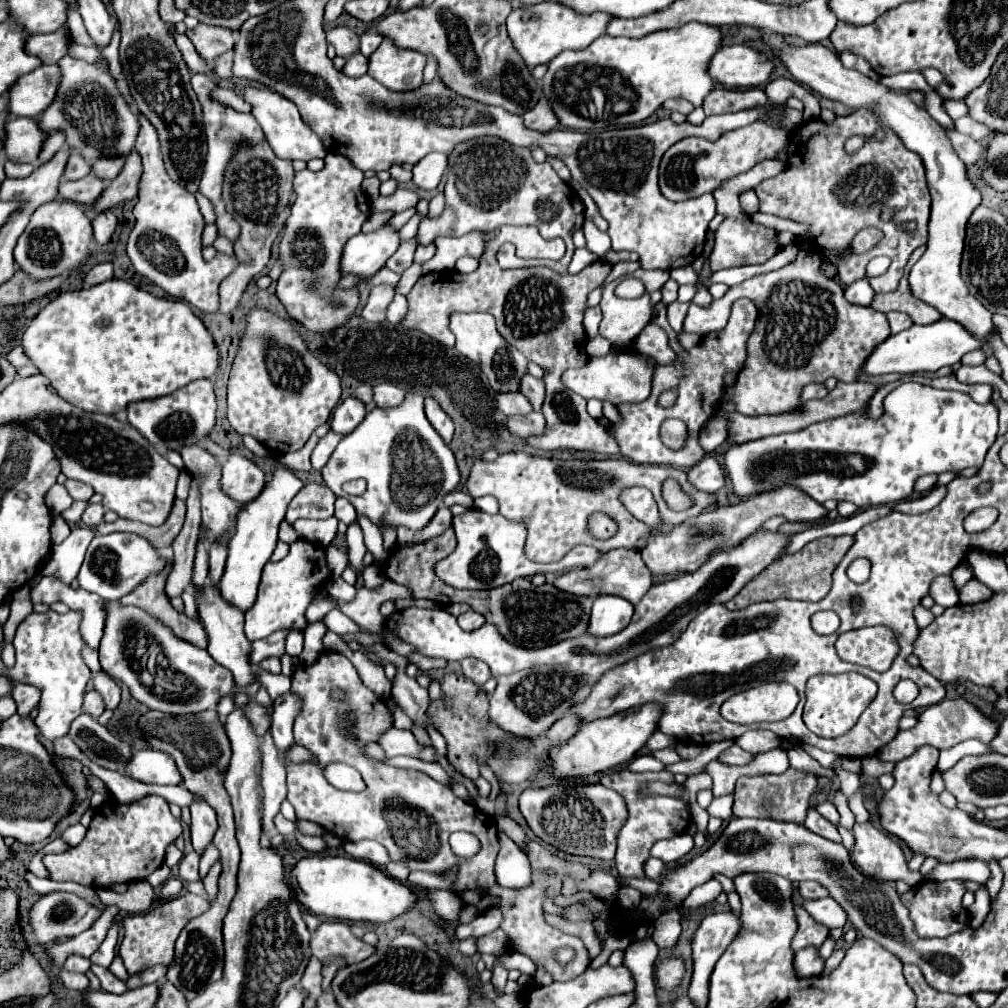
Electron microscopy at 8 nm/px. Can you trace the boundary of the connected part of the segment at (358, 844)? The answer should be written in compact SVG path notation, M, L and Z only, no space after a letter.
M346 841L344 843L344 851L354 857L354 859L364 859L364 861L372 861L372 865L384 867L390 863L390 855L386 851L384 845L380 845L378 841Z

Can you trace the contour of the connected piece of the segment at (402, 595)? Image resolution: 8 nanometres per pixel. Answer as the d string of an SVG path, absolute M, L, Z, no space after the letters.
M386 579L380 589L368 591L362 587L362 589L358 589L358 593L352 601L348 601L344 605L340 603L338 607L340 607L340 611L344 611L344 615L348 615L360 627L370 629L370 631L380 631L382 623L384 623L384 619L380 615L380 605L388 599L412 599L412 593L406 587Z

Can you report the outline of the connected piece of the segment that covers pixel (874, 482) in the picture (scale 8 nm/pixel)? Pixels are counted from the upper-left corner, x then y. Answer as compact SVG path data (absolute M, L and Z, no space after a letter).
M902 383L886 396L883 405L884 413L880 419L870 419L866 417L866 409L860 409L852 415L808 425L798 433L772 435L766 439L732 445L724 459L734 493L740 497L750 497L788 483L800 487L818 503L824 503L826 499L850 501L860 509L898 503L912 497L916 479L922 475L940 475L944 471L980 467L986 451L996 441L998 407L994 403L978 405L960 391L940 391L920 383Z

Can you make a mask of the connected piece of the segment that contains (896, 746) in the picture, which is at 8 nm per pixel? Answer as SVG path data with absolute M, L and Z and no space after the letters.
M964 697L958 699L944 699L936 705L930 705L920 717L918 717L918 725L910 731L902 731L898 733L880 753L878 759L882 761L892 761L898 763L902 759L906 759L910 753L914 753L914 749L918 749L918 745L934 745L936 749L950 749L952 745L966 741L966 739L978 739L982 743L990 743L996 733L998 733L1000 723L988 715L984 715L976 705L972 705L970 701L966 701Z

